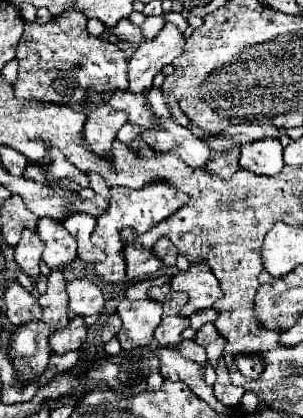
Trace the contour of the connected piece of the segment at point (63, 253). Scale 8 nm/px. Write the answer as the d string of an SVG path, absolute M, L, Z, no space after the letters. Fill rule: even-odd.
M40 222L38 234L46 242L42 260L52 270L64 270L70 266L78 254L76 238L60 222Z

